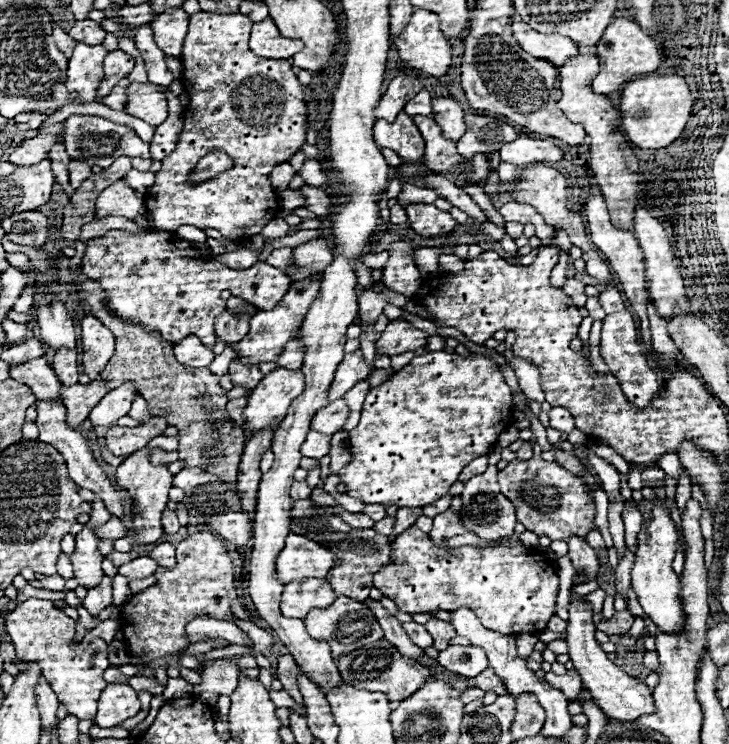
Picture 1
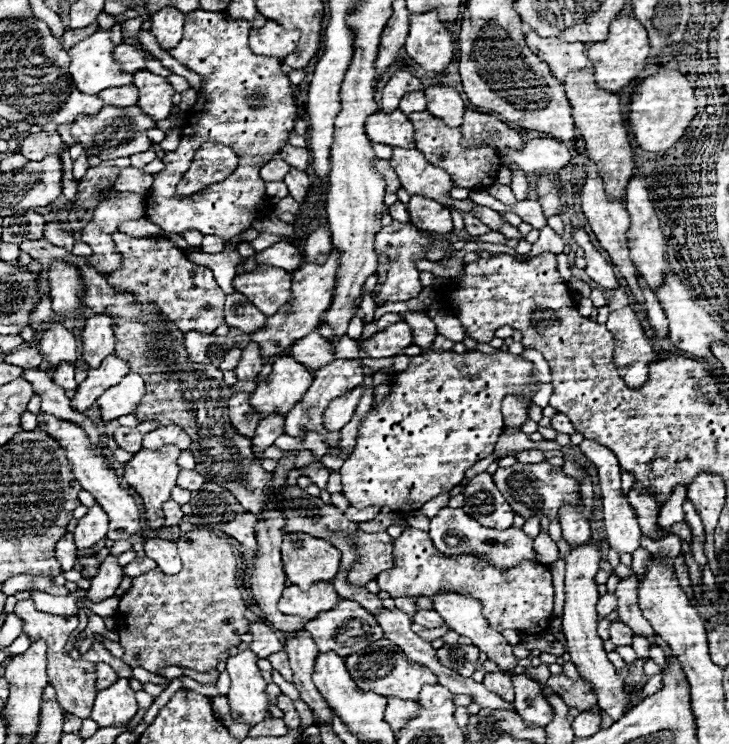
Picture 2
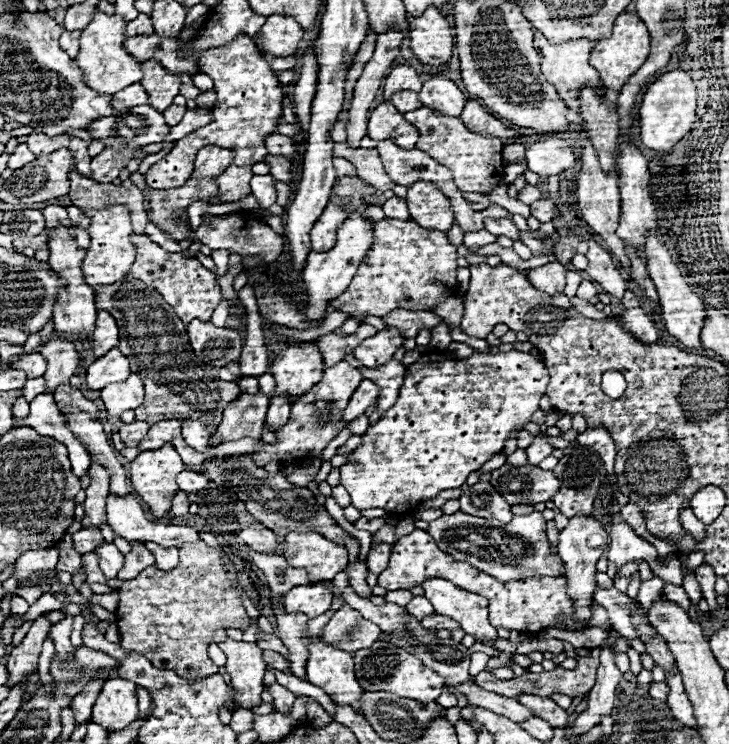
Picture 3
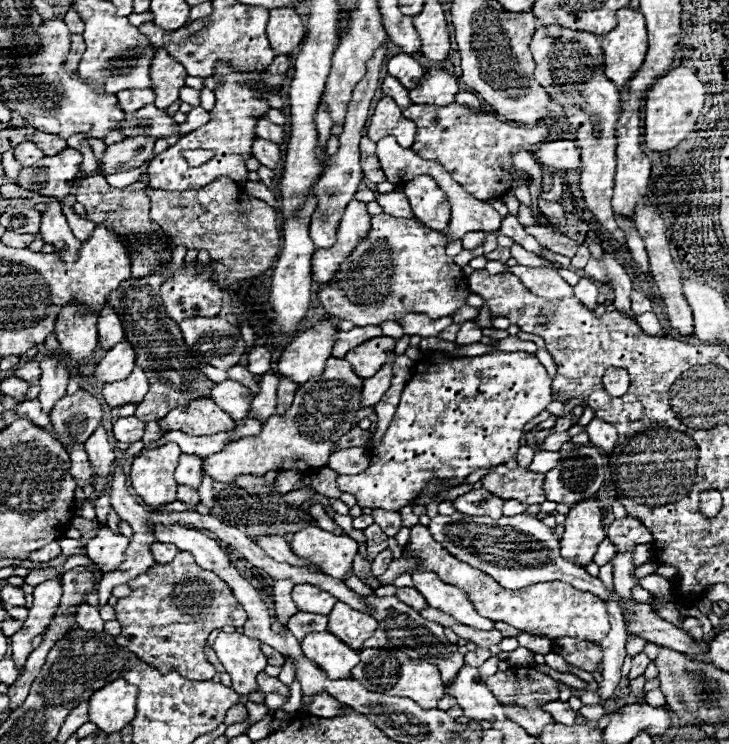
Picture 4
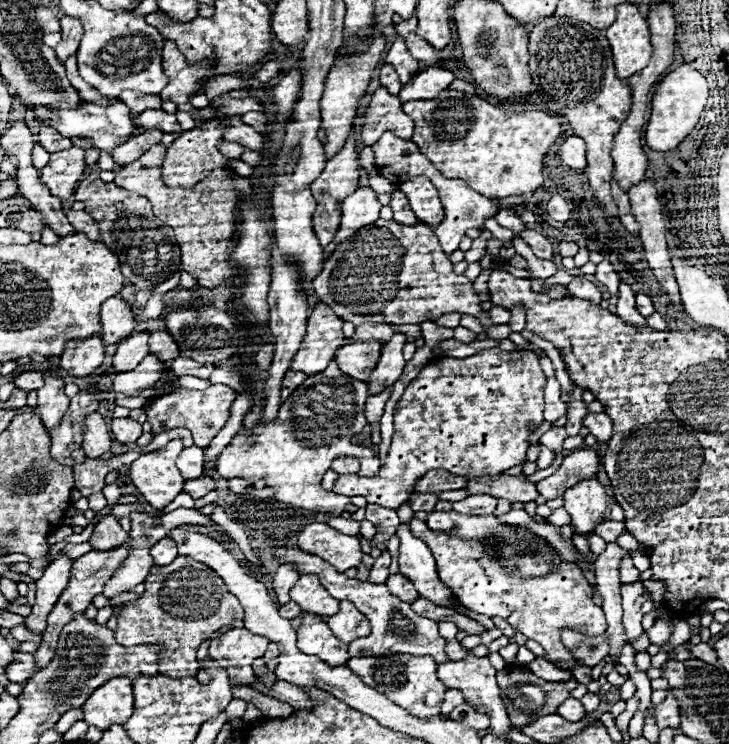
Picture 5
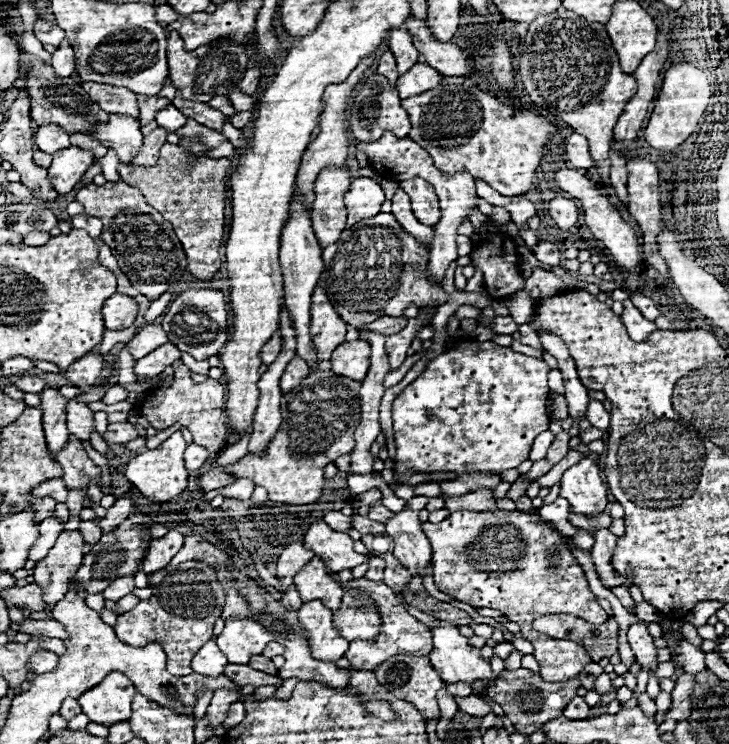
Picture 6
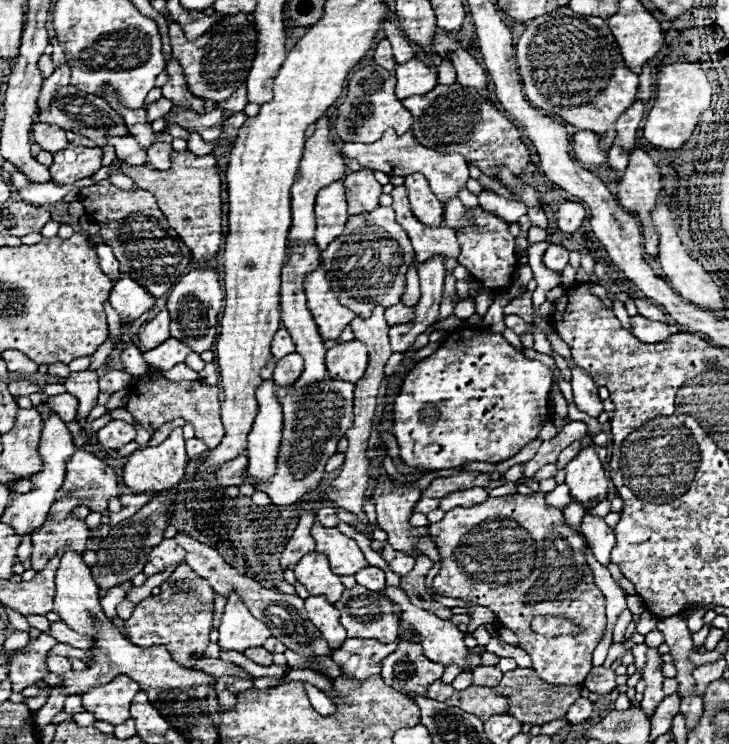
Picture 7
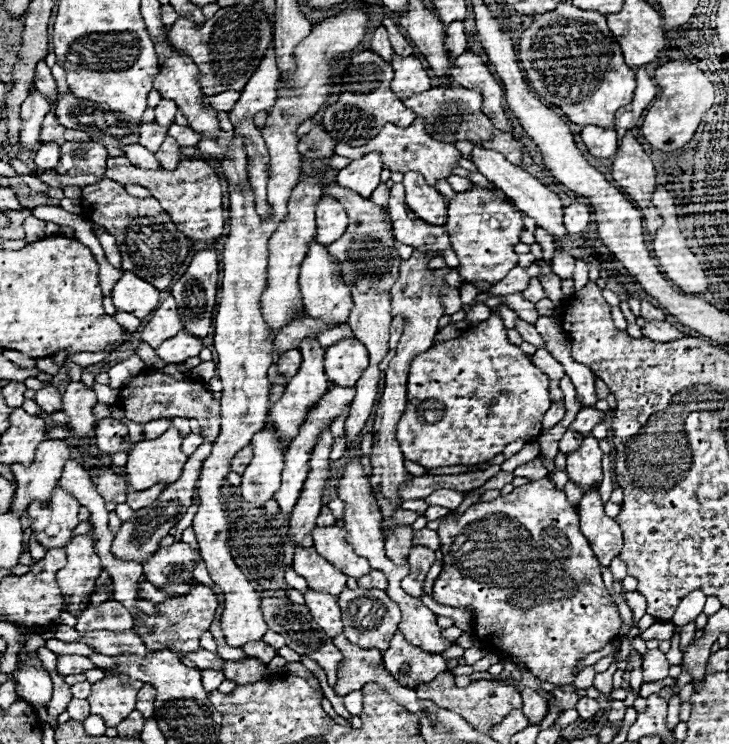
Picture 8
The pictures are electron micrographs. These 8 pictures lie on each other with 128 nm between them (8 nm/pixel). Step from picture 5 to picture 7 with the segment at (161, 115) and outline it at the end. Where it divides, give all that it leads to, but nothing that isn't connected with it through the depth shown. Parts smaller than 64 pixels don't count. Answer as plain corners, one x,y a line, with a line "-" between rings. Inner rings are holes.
216,108
208,114
196,114
196,112
190,112
190,110
180,110
176,114
168,114
166,116
166,124
178,124
186,130
192,130
192,132
198,132
202,136
204,142
214,142
220,138
220,132
222,132
222,124
224,124
224,116
222,116
222,110

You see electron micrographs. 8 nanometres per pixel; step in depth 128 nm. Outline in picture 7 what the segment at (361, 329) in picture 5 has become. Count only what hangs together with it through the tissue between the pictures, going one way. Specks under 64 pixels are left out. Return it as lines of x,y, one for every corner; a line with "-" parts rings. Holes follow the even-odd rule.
398,302
390,308
386,308
386,320
390,326
396,326
396,324
408,324
410,320
414,320
414,306
406,306
404,302

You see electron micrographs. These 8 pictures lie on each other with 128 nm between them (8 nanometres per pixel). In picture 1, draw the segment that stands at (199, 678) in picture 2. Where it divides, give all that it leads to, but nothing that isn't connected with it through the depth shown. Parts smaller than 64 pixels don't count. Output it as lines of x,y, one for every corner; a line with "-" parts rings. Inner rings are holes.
236,658
234,660
214,660
212,664
206,664
200,672
200,678
202,682
194,686
194,694
214,706
218,696
220,694
232,694
232,690
236,688
238,684
238,674
240,674
240,668
236,664

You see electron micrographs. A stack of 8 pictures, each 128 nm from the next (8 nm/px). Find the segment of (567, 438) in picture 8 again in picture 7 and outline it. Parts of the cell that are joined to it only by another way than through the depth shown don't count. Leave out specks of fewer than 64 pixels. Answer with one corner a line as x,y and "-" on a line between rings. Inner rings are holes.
576,440
576,442
572,442
568,448
564,448
564,450
560,452
560,456
558,456
558,468
564,468
578,452
580,452
580,442

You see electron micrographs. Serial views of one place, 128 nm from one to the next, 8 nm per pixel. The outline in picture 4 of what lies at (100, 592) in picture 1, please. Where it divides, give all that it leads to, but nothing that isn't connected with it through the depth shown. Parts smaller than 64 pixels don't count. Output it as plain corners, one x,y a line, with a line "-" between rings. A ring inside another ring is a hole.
100,526
98,534
88,540
86,550
88,558
94,560
102,572
112,572
124,560
124,550
128,546
128,538
112,532
108,526

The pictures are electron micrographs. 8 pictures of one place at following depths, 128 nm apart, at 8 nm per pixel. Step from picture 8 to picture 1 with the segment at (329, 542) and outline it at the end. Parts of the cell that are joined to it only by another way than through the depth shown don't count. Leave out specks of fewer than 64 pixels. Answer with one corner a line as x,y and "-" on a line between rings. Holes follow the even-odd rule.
288,534
286,546
276,560
278,578
282,584
302,582
306,578
326,578
338,562
330,548
308,540
300,534

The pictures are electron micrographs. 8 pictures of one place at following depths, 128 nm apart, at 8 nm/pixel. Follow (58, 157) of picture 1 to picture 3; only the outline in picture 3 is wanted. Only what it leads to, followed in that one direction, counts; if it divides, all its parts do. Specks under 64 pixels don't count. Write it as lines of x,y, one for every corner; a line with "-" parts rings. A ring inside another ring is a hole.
70,172
70,182
72,182
70,198
74,206
86,212
102,210
110,206
128,206
134,232
146,234
148,218
144,210
144,198
136,186
124,188
124,186
114,186
114,184
100,184
100,182
94,182
92,178
84,178
78,172

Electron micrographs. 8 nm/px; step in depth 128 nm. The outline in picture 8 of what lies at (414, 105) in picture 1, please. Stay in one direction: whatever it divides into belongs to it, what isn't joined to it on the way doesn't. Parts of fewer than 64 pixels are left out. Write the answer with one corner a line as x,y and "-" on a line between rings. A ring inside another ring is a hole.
378,26
374,32
372,32
372,44
370,44
370,50
374,50
378,56
382,56
384,60
390,62
390,56
392,56
392,46
390,46
390,40
388,40
388,32
384,26

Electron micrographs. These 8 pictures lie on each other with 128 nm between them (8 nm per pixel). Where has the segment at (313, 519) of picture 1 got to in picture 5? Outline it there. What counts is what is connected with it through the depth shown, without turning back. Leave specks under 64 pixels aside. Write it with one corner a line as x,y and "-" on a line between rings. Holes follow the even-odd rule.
382,552
380,558
376,558
374,566
370,568
370,576
368,580
374,582
374,584
384,584
386,578
388,578
388,566
390,566
390,554
388,552

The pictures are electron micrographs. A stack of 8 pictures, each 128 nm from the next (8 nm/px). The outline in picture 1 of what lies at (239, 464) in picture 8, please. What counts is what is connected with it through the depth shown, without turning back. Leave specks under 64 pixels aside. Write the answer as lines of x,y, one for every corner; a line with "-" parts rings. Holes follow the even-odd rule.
164,510
162,514
162,526
164,526
164,532
166,534
176,534
180,524
178,524
178,518
176,518
176,510

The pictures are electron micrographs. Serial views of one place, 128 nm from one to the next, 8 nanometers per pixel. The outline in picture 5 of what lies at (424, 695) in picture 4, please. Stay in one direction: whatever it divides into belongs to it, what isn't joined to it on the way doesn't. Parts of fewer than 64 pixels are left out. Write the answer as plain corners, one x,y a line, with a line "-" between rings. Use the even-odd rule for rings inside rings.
354,656
348,660
348,666
358,672
358,676
378,692
386,694
398,706
406,708
412,716
434,718
440,716
440,704
444,700
446,686
436,678
438,664
432,656

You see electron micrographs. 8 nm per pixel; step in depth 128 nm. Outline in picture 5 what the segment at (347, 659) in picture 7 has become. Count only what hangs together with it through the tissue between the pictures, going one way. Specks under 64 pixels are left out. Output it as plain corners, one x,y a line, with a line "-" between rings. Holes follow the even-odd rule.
278,548
276,558
284,562
292,562
300,574
318,574
322,580
322,586
338,600
350,600
360,612
364,612
372,624
372,634
366,638
358,638
349,644
348,653
350,656
356,654
382,654
382,652
400,652
400,654
412,654
412,656
434,656
436,662
448,660
444,646
446,640
438,634
438,622
430,618
422,618
416,612
412,612
410,604
398,600
388,592
384,584
372,584
362,582
356,578
346,578
344,574
336,572
328,562
322,558
308,554
304,550
286,550

